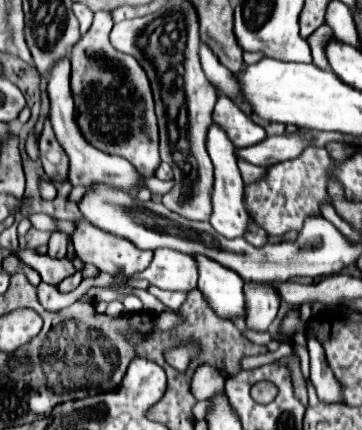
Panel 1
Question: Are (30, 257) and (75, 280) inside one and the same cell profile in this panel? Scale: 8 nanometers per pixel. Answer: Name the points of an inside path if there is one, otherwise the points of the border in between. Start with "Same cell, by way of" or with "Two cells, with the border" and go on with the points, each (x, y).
Two cells, with the border (57, 286), (64, 279), (68, 278), (69, 276), (72, 276), (73, 274), (76, 274), (77, 271)

